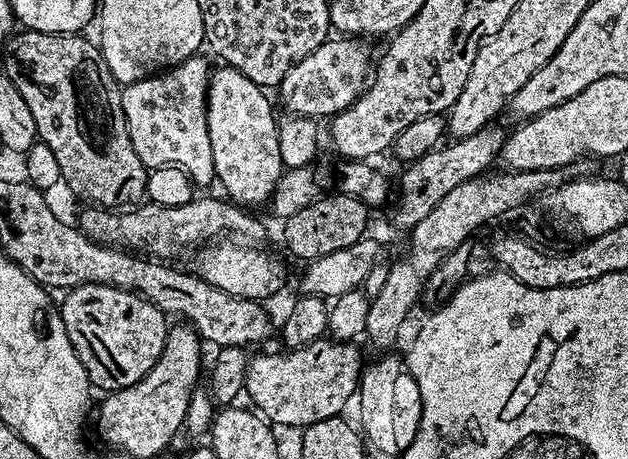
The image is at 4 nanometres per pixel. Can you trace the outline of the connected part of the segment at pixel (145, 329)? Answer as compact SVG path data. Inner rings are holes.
M81 285L72 287L66 292L67 295L61 299L61 314L65 321L65 333L69 333L69 341L73 341L73 349L85 365L88 377L96 388L104 387L104 392L120 391L145 377L149 369L161 357L161 349L167 340L169 330L168 316L164 315L157 305L153 305L143 296L135 294L134 291L122 291L119 287L109 285Z

